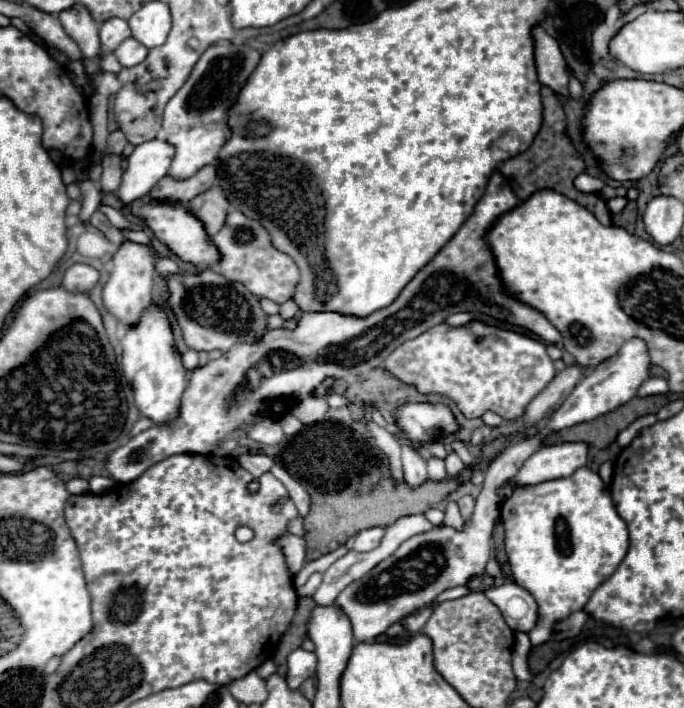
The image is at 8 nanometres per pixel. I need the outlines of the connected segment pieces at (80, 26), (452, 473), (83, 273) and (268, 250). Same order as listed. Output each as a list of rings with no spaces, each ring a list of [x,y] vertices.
[[[76,4],[72,10],[60,12],[58,18],[66,34],[80,46],[84,58],[96,60],[104,54],[98,38],[98,22],[92,20],[92,16],[88,14],[88,10],[84,10],[84,6]]]
[[[448,454],[446,470],[448,470],[448,478],[458,478],[464,472],[464,464],[456,454]]]
[[[72,264],[62,278],[62,286],[70,292],[88,292],[98,284],[98,270],[88,264]]]
[[[236,210],[228,214],[224,228],[212,238],[212,242],[220,252],[220,262],[216,266],[220,274],[232,278],[232,282],[242,282],[252,294],[274,300],[276,304],[282,304],[292,298],[296,282],[300,278],[298,266],[288,254],[280,254],[268,242],[268,232],[264,230],[264,226],[252,222],[250,218],[244,218],[244,214]]]

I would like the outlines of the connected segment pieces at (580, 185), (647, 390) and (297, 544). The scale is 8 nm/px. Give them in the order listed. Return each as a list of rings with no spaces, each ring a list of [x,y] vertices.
[[[578,174],[578,176],[574,178],[574,186],[576,186],[580,192],[584,192],[584,194],[598,194],[604,184],[602,184],[602,180],[598,180],[598,178],[594,178],[594,176]]]
[[[650,376],[638,388],[638,396],[656,396],[656,394],[666,394],[666,392],[668,392],[668,382],[664,378],[654,378],[654,376]]]
[[[284,534],[276,540],[280,552],[284,554],[286,558],[286,566],[290,570],[292,576],[296,576],[304,562],[306,562],[306,550],[304,550],[304,540],[300,536],[292,536],[292,534]]]

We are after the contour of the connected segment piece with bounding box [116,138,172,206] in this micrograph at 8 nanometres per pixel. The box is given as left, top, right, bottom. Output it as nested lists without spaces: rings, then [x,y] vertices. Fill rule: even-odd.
[[[154,138],[152,142],[136,146],[122,174],[122,182],[116,192],[118,200],[130,206],[134,200],[146,196],[152,186],[156,186],[156,182],[168,174],[170,162],[172,146],[168,146],[168,142]]]

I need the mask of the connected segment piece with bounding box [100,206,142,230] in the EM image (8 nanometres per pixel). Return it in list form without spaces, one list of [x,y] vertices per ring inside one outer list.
[[[100,206],[100,210],[108,216],[110,224],[116,226],[116,228],[120,228],[120,230],[142,230],[140,224],[136,224],[136,222],[132,222],[132,220],[128,222],[118,210],[114,210],[114,208],[110,208],[110,206]]]

